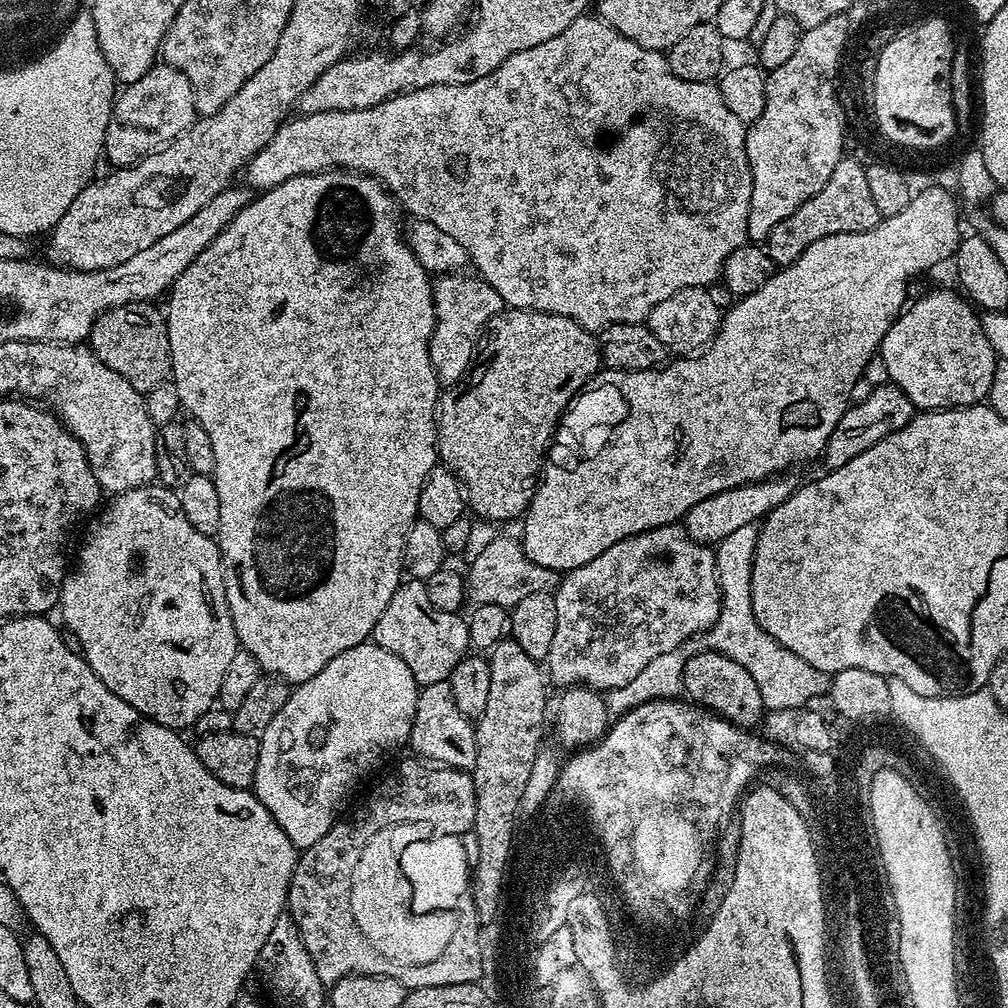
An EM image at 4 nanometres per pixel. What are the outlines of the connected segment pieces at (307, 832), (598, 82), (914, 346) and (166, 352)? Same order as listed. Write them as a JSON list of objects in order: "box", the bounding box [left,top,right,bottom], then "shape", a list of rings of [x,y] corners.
[{"box":[252,642,417,850],"shape":[[[375,642],[342,650],[342,654],[330,658],[314,678],[293,687],[290,698],[286,698],[286,706],[282,706],[282,710],[270,718],[270,726],[259,733],[258,770],[252,788],[297,850],[314,846],[314,842],[318,842],[318,838],[336,823],[336,811],[347,798],[348,791],[391,748],[411,737],[417,691],[410,666],[406,666],[398,654],[390,654],[390,650]]]},{"box":[242,14,752,330],"shape":[[[585,14],[579,16],[574,22],[570,22],[570,26],[566,26],[566,30],[562,30],[562,34],[554,34],[554,38],[541,42],[539,46],[530,46],[530,50],[518,50],[518,54],[510,54],[510,58],[506,58],[506,62],[502,62],[502,66],[498,66],[490,74],[486,74],[474,82],[435,84],[413,92],[401,92],[400,95],[392,96],[386,102],[378,102],[378,106],[370,106],[366,110],[334,110],[309,116],[293,115],[291,118],[285,119],[274,134],[274,138],[270,138],[270,142],[266,146],[262,146],[262,150],[258,150],[258,154],[254,154],[252,161],[243,169],[242,176],[248,179],[247,187],[252,190],[267,190],[290,178],[302,176],[305,172],[326,172],[336,169],[362,172],[365,176],[373,176],[388,189],[388,192],[409,217],[434,222],[434,226],[438,226],[438,230],[443,230],[446,234],[450,234],[450,238],[456,239],[462,245],[462,250],[466,250],[471,267],[475,269],[480,279],[490,286],[494,286],[494,290],[498,290],[498,294],[508,308],[523,308],[529,312],[549,312],[555,316],[570,318],[583,328],[599,330],[606,327],[607,324],[638,324],[647,321],[650,310],[654,306],[658,306],[658,302],[666,302],[666,298],[670,298],[670,294],[678,294],[678,290],[683,288],[708,288],[709,285],[717,283],[721,279],[724,263],[729,254],[738,250],[738,246],[749,243],[748,215],[750,214],[750,194],[752,193],[752,171],[746,154],[745,131],[746,125],[734,115],[734,110],[727,108],[726,102],[722,102],[722,94],[715,83],[686,82],[682,78],[678,78],[670,70],[668,58],[664,52],[655,52],[649,48],[638,46],[638,42],[634,42],[618,30],[614,30],[605,20],[600,19],[599,15]]]},{"box":[878,288,997,410],"shape":[[[936,288],[916,301],[913,299],[897,316],[890,330],[886,330],[886,338],[880,343],[878,355],[886,362],[889,381],[900,387],[912,405],[920,410],[965,408],[987,401],[990,382],[994,382],[997,354],[982,330],[977,309],[959,291],[956,292]]]},{"box":[90,302,172,394],"shape":[[[137,302],[123,304],[117,308],[111,308],[102,313],[94,322],[90,347],[95,356],[104,363],[107,368],[114,370],[114,374],[122,374],[130,386],[141,394],[154,390],[154,386],[165,383],[169,379],[172,370],[170,358],[170,342],[168,341],[168,322],[163,311],[156,309],[157,305],[152,302]]]}]

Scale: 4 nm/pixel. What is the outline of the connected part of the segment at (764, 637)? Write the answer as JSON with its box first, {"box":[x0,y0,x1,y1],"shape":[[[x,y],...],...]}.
{"box":[703,524,830,709],"shape":[[[756,524],[741,526],[734,530],[722,543],[715,545],[716,573],[720,583],[720,613],[712,623],[712,627],[703,633],[703,647],[710,652],[726,654],[726,658],[734,658],[738,666],[744,667],[758,682],[758,691],[762,694],[765,709],[803,708],[811,705],[820,695],[830,688],[829,673],[818,670],[806,662],[806,658],[798,658],[786,646],[782,646],[773,636],[766,634],[754,618],[752,605],[752,567],[754,566],[754,550],[758,546],[759,527]]]}

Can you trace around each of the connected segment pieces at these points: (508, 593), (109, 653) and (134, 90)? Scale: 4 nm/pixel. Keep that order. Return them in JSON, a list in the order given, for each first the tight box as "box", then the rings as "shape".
[{"box":[466,534,554,609],"shape":[[[498,534],[482,554],[471,557],[472,564],[466,571],[466,596],[473,605],[497,604],[506,609],[511,609],[526,594],[547,592],[553,587],[554,574],[534,562],[524,552],[523,543],[512,536]]]},{"box":[58,486,238,730],"shape":[[[149,486],[146,488],[135,488],[125,492],[115,493],[108,505],[103,505],[102,511],[95,517],[96,525],[88,532],[80,553],[75,553],[74,563],[70,571],[65,575],[60,591],[60,602],[58,613],[64,619],[63,627],[74,632],[74,638],[81,643],[84,661],[122,698],[122,702],[130,702],[134,710],[138,710],[146,718],[158,722],[167,728],[177,730],[191,729],[217,703],[222,678],[226,678],[226,669],[230,666],[230,658],[238,650],[238,641],[234,622],[230,618],[230,606],[226,602],[226,586],[224,585],[224,563],[220,561],[220,546],[215,539],[206,534],[198,534],[190,522],[186,522],[186,514],[182,514],[180,497],[173,489],[163,486]]]},{"box":[103,62,197,168],"shape":[[[157,62],[149,72],[142,74],[142,78],[138,78],[138,82],[123,85],[122,91],[112,101],[103,155],[112,166],[127,168],[130,164],[137,164],[144,156],[163,148],[172,140],[177,140],[191,124],[196,123],[197,119],[194,86],[190,86],[190,78],[186,78],[186,74],[182,74],[182,70],[178,70],[172,64]]]}]

